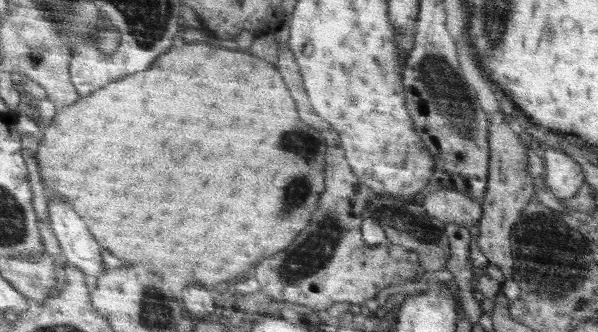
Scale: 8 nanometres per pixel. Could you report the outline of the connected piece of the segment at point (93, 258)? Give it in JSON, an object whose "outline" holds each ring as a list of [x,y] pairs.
{"outline":[[[66,199],[52,203],[52,225],[56,235],[60,237],[60,245],[64,247],[66,259],[70,265],[78,265],[88,276],[104,277],[104,255],[102,247],[88,229],[88,223],[68,205]]]}

